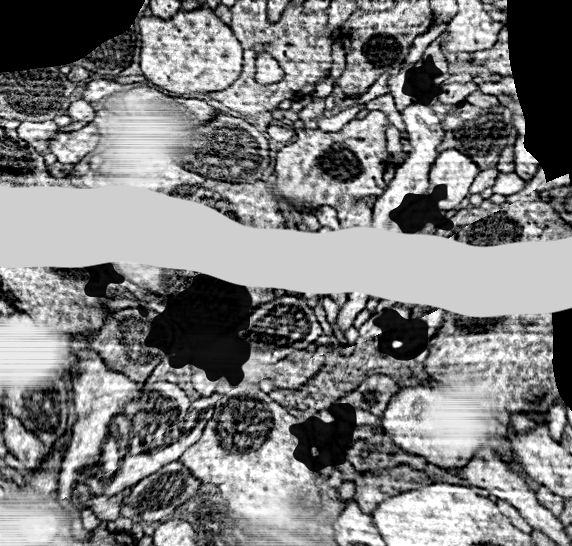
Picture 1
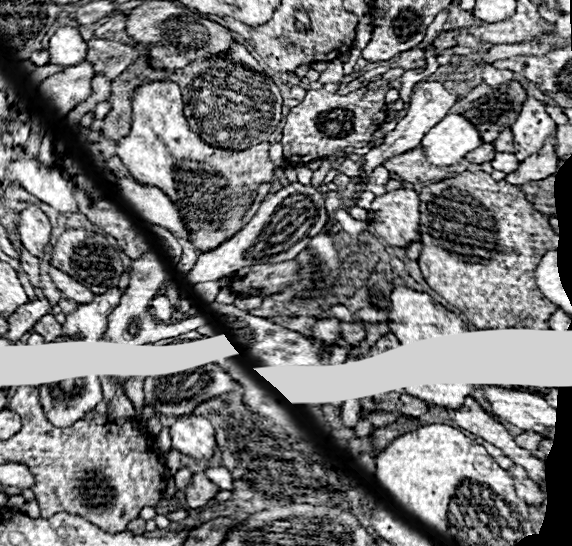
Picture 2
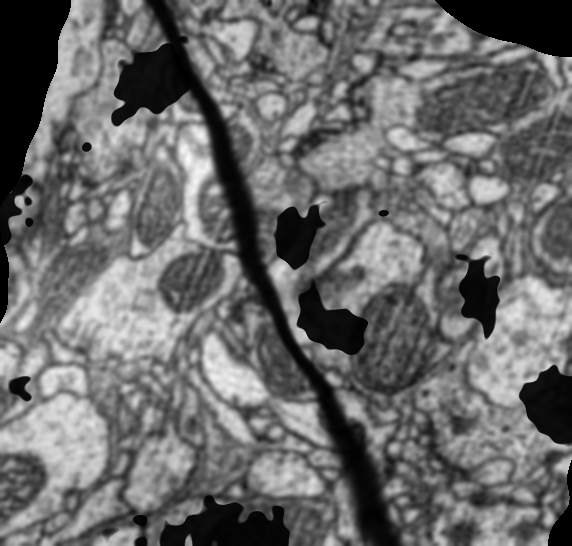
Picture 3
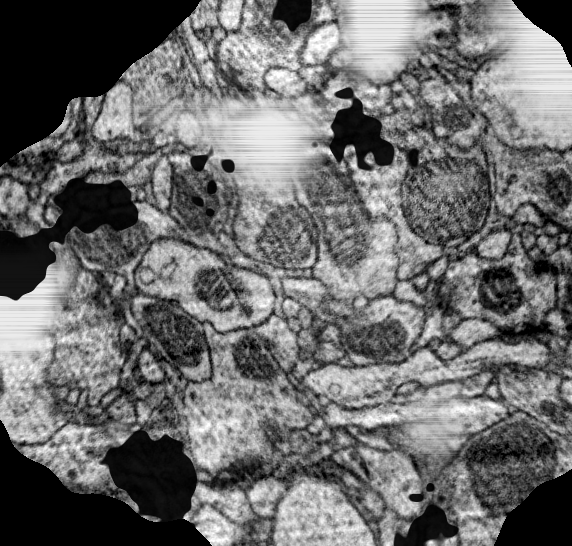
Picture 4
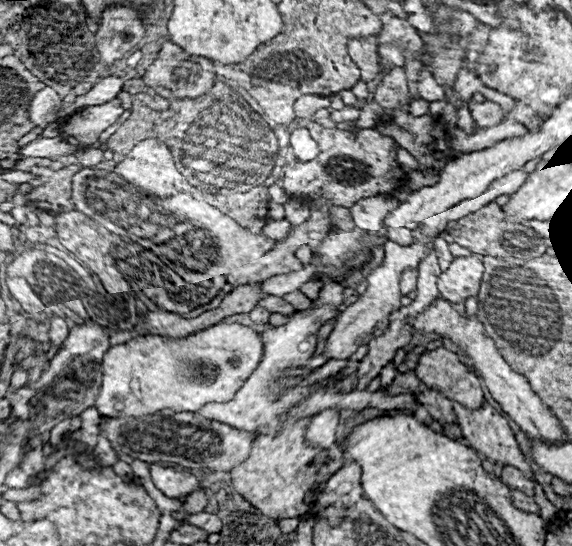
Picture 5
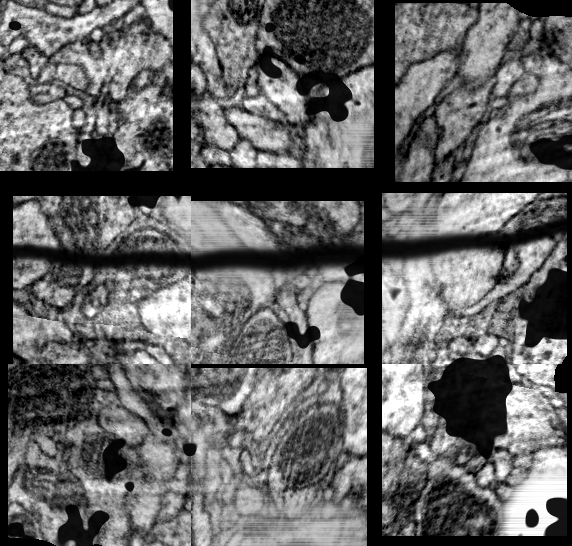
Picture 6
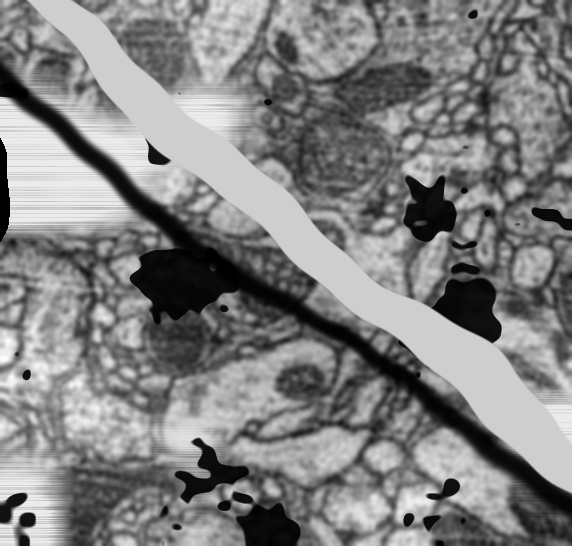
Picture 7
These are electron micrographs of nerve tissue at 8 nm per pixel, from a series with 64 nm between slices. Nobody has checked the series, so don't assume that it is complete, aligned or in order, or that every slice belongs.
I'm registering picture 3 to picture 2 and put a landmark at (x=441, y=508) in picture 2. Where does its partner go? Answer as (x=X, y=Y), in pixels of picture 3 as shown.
(x=15, y=454)

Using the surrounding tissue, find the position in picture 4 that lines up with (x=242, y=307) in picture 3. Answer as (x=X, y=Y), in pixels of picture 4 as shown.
(x=311, y=340)

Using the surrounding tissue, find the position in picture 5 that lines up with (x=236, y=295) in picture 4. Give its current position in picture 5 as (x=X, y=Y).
(x=211, y=358)

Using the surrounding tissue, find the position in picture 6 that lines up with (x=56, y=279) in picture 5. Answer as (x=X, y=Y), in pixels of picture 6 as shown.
(x=293, y=456)

